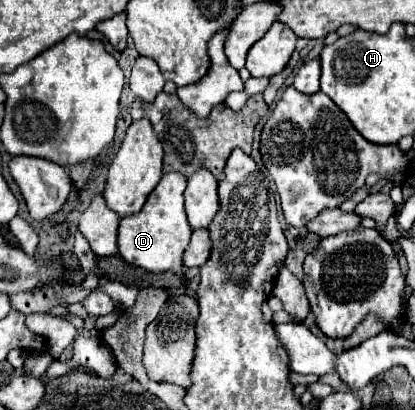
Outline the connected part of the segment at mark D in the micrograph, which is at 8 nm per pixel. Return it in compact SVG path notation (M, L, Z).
M176 171L166 173L148 197L142 211L138 215L122 217L118 227L118 253L124 261L152 273L182 273L182 251L186 249L192 233L192 227L184 211L184 189L186 177L178 175Z

